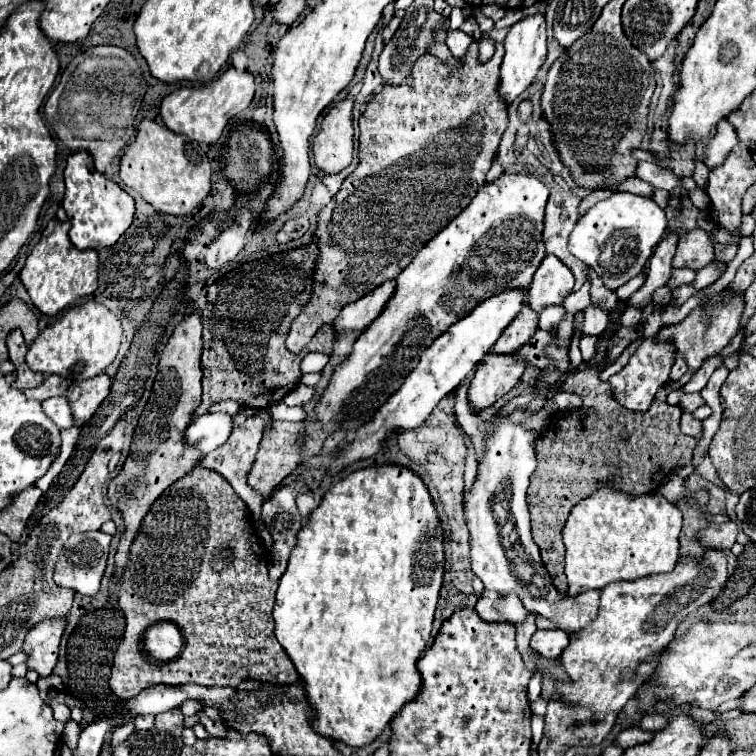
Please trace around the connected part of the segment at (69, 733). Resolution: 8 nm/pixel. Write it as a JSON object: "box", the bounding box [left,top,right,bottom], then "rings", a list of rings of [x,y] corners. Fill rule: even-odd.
{"box":[62,721,82,751],"rings":[[[68,721],[68,723],[64,725],[64,737],[62,737],[62,741],[66,743],[66,747],[68,747],[70,751],[76,749],[80,733],[82,733],[82,725],[80,725],[78,721]]]}

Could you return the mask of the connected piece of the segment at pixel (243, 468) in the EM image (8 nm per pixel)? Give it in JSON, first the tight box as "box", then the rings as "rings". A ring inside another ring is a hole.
{"box":[198,415,265,519],"rings":[[[254,415],[254,417],[250,417],[242,427],[234,429],[232,435],[228,437],[228,441],[226,441],[222,447],[218,447],[218,449],[216,449],[214,453],[210,453],[210,455],[204,455],[204,457],[198,461],[198,467],[202,467],[202,469],[212,469],[212,471],[220,473],[220,475],[232,485],[232,489],[242,497],[242,501],[246,501],[250,513],[254,513],[256,519],[260,519],[260,507],[262,507],[265,500],[264,497],[260,497],[258,493],[252,493],[252,491],[250,491],[250,487],[246,485],[246,477],[248,477],[248,473],[250,473],[250,465],[254,465],[254,457],[256,457],[256,453],[258,453],[260,439],[262,439],[262,419],[260,419],[258,415]]]}

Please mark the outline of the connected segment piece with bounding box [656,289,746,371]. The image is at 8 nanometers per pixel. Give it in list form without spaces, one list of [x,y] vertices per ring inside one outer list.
[[[730,289],[730,295],[732,299],[726,301],[726,305],[718,305],[718,309],[710,309],[710,317],[702,317],[702,313],[698,313],[698,309],[692,309],[690,315],[682,321],[682,323],[676,323],[673,325],[664,326],[656,336],[656,342],[665,341],[667,339],[674,339],[676,341],[676,347],[680,351],[684,351],[686,359],[688,359],[688,367],[692,371],[696,371],[702,361],[710,355],[716,355],[720,353],[728,341],[738,333],[740,329],[740,319],[742,319],[742,313],[744,313],[744,295],[742,293],[736,293],[734,289]]]

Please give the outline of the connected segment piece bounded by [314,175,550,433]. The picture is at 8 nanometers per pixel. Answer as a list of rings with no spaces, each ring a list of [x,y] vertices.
[[[502,175],[494,183],[482,187],[472,203],[442,233],[438,233],[438,237],[434,237],[426,249],[418,253],[418,257],[414,257],[414,261],[396,277],[396,289],[384,311],[360,333],[352,353],[334,367],[332,379],[316,401],[314,417],[324,431],[358,431],[374,417],[380,405],[384,405],[402,387],[402,381],[418,365],[426,345],[430,345],[438,333],[444,333],[450,325],[454,325],[454,321],[466,317],[480,301],[512,287],[530,285],[534,271],[546,257],[542,243],[542,219],[548,193],[548,187],[534,177]]]

